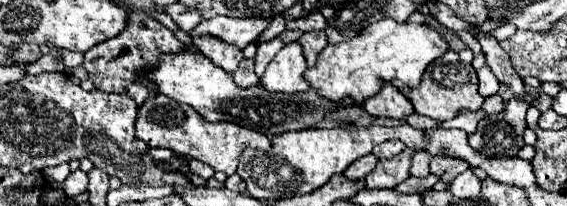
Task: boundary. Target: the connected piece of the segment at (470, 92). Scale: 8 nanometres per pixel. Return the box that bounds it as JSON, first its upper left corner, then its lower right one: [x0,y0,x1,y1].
[399,51,485,123]

